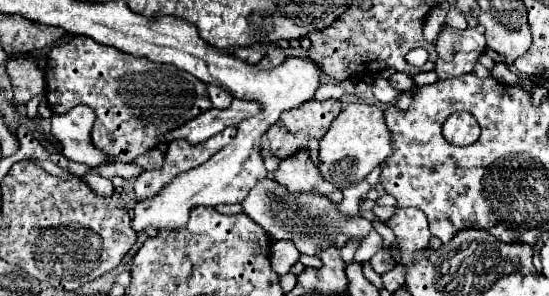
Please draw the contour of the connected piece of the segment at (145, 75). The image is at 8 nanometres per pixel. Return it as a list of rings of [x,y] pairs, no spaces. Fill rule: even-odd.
[[[71,36],[47,52],[45,82],[47,102],[51,106],[85,104],[93,108],[97,116],[91,130],[93,146],[105,152],[111,162],[135,162],[139,156],[157,148],[163,134],[181,126],[181,114],[185,124],[211,108],[207,84],[199,82],[199,78],[171,64],[125,54],[89,36]]]

